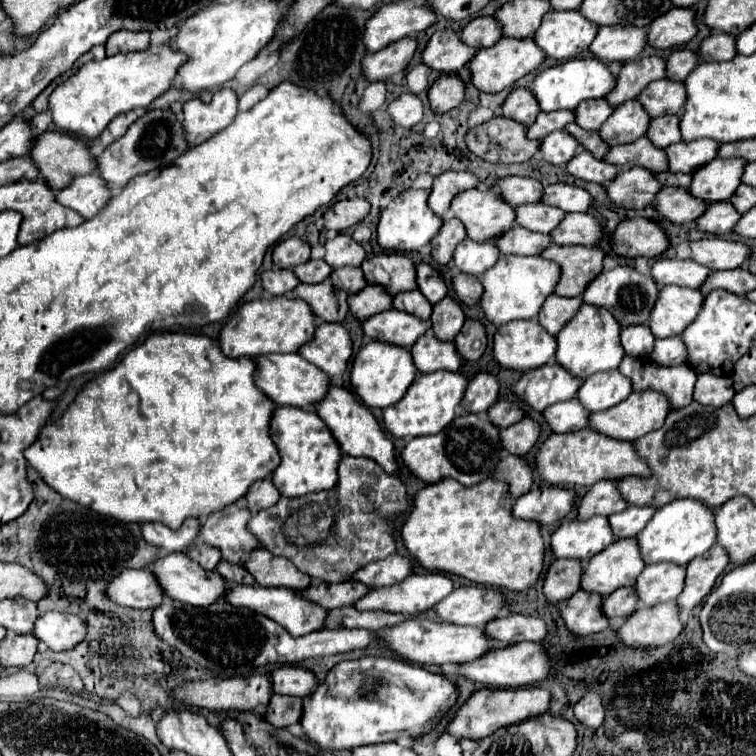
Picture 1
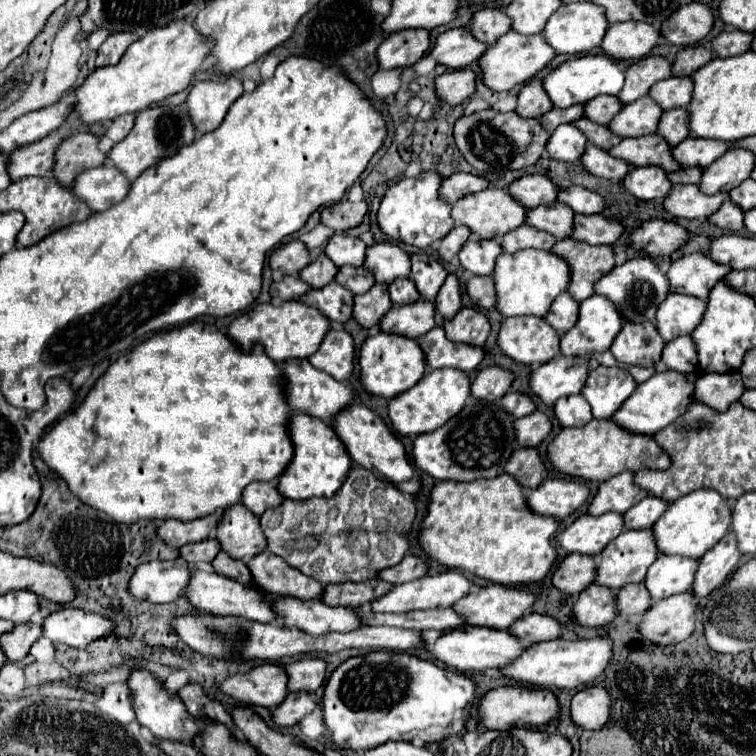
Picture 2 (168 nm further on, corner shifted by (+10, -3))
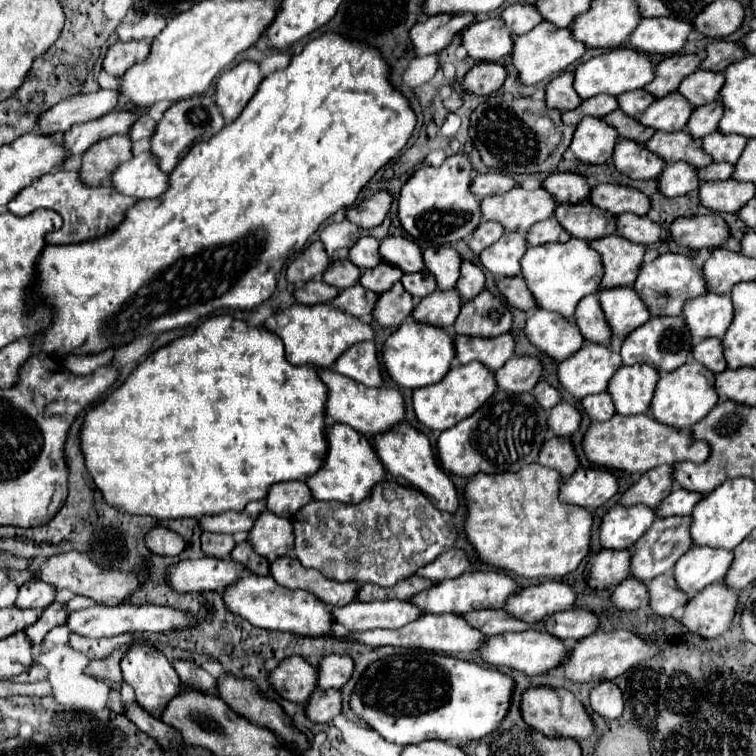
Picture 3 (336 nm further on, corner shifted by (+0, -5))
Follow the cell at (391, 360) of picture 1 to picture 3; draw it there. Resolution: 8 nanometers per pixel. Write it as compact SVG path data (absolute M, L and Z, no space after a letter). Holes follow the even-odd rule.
M406 319L384 343L382 359L388 369L388 375L402 387L418 389L426 385L434 385L444 379L444 375L452 367L452 359L456 355L454 349L454 333L442 327L420 323L414 319Z

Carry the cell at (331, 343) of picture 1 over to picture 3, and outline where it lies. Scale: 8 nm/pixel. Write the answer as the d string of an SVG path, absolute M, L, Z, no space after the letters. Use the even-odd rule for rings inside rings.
M366 341L362 345L350 347L336 361L336 371L362 383L362 385L368 385L368 387L382 387L384 385L382 365L380 365L374 341Z

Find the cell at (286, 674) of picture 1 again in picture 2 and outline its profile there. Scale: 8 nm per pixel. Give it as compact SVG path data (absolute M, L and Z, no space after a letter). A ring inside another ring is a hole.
M306 657L284 665L284 671L288 675L288 693L298 693L298 691L312 693L324 683L326 663L322 659Z

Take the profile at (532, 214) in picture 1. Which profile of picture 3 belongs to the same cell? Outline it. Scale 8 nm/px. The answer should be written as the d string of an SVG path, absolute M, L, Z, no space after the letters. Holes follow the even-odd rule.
M586 201L578 205L560 203L554 215L560 221L560 225L578 239L594 241L604 235L612 235L616 231L616 215L598 209L596 205Z

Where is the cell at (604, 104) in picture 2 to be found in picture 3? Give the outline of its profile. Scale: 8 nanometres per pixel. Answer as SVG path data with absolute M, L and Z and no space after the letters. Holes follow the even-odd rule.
M636 89L636 91L628 91L628 93L618 95L620 109L626 111L626 115L630 115L630 117L642 115L652 105L654 99L656 97L652 93L648 93L646 89Z

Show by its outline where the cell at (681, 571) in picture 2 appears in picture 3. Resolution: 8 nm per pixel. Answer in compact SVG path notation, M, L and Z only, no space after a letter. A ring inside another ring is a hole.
M694 545L688 553L684 553L678 559L674 567L674 577L678 581L678 587L686 593L696 595L704 587L720 583L722 577L726 577L732 559L734 553L728 549Z

